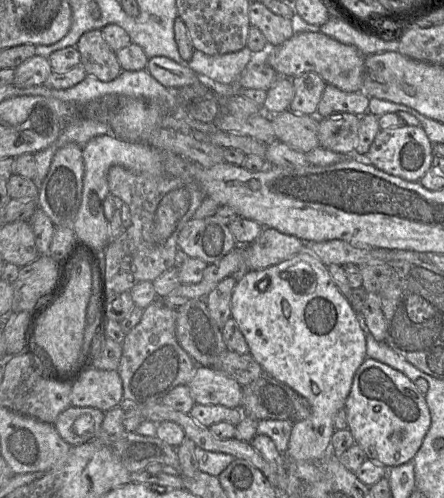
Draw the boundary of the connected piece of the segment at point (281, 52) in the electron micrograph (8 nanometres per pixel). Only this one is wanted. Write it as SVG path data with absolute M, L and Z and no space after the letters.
M316 29L296 32L279 46L269 47L267 64L280 77L294 78L305 72L317 73L326 84L331 84L345 92L362 90L362 72L365 56L354 46L343 44Z

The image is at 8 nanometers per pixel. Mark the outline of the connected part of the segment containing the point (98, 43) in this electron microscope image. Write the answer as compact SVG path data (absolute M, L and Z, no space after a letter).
M101 30L84 33L77 45L81 63L88 76L94 76L102 82L117 78L122 68L114 52L106 43Z

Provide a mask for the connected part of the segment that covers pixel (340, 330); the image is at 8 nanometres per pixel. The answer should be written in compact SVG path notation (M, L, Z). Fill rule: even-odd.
M302 251L291 258L266 269L248 271L245 274L233 275L233 277L236 277L237 283L232 293L231 316L236 321L243 334L249 346L250 354L262 367L265 373L285 383L300 396L307 399L311 407L311 414L308 418L293 423L285 456L287 459L295 461L322 461L331 451L331 440L336 431L334 427L334 417L340 409L345 408L345 402L350 393L354 375L367 357L366 338L356 319L356 312L353 310L348 299L334 284L327 267L308 251Z

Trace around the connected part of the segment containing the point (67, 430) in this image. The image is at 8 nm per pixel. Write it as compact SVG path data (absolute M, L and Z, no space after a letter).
M70 405L54 423L61 438L70 446L77 446L96 439L104 421L105 412L91 407Z

